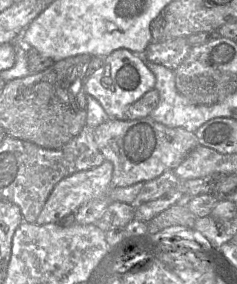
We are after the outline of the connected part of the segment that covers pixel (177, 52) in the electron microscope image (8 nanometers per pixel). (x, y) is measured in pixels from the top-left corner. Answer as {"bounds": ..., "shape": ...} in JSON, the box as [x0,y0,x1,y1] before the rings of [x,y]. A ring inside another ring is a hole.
{"bounds":[144,37,190,70],"shape":[[[179,37],[164,42],[151,42],[144,51],[144,56],[152,63],[175,70],[188,56],[190,49],[187,38]]]}

